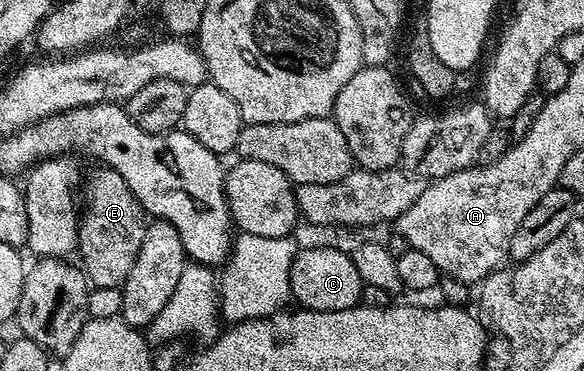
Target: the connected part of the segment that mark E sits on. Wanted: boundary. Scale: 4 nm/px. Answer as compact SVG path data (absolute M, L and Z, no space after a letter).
M104 164L96 168L98 170L87 174L83 182L85 207L79 210L76 253L81 254L79 265L90 283L94 287L111 289L124 286L135 264L135 256L139 256L147 215L141 209L139 200L135 200L131 188L127 188L127 180L123 180L119 172Z

